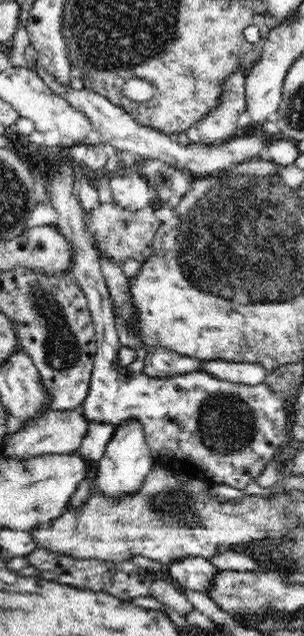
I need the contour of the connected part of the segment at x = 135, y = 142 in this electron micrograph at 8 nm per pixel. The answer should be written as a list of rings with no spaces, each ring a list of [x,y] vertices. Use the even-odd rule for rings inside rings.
[[[39,62],[33,64],[37,76],[44,82],[52,92],[66,99],[76,110],[83,112],[91,122],[91,128],[94,132],[96,140],[99,140],[113,149],[120,149],[125,154],[143,158],[155,158],[161,160],[170,166],[176,166],[189,172],[192,177],[208,176],[216,171],[221,171],[236,162],[244,161],[244,159],[252,159],[260,157],[264,154],[264,158],[268,158],[268,146],[262,141],[264,137],[257,135],[243,135],[232,139],[224,144],[180,144],[177,137],[173,134],[167,134],[164,131],[155,129],[151,126],[144,126],[132,118],[122,107],[108,101],[108,98],[94,92],[92,90],[74,90],[70,86],[62,85],[48,73]]]

